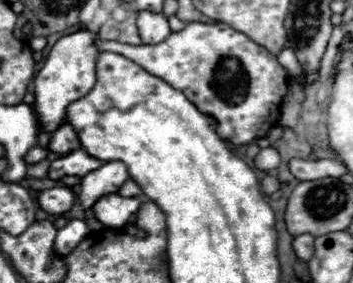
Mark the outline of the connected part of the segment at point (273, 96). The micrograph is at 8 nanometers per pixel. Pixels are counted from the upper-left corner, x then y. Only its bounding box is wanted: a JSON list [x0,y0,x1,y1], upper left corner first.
[95,22,287,146]

